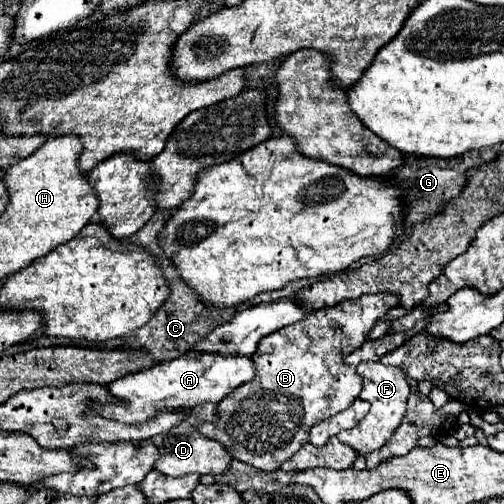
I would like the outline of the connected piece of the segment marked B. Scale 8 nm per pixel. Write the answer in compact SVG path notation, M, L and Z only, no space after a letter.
M379 292L379 294L369 294L369 296L359 296L357 300L345 300L339 302L331 308L321 308L309 314L309 318L289 324L265 338L261 338L259 348L255 352L255 362L257 362L257 378L253 378L251 384L243 384L233 394L225 396L225 408L219 408L219 422L215 424L201 424L197 430L201 434L211 436L227 446L229 454L233 454L235 460L241 460L253 468L271 472L277 470L287 458L291 458L303 444L307 444L309 428L317 424L317 420L333 416L341 410L345 410L361 392L363 388L363 378L357 374L355 366L345 364L343 356L345 352L355 350L365 342L365 336L369 338L381 338L389 332L391 320L389 322L379 322L391 308L399 304L397 294L391 292Z

